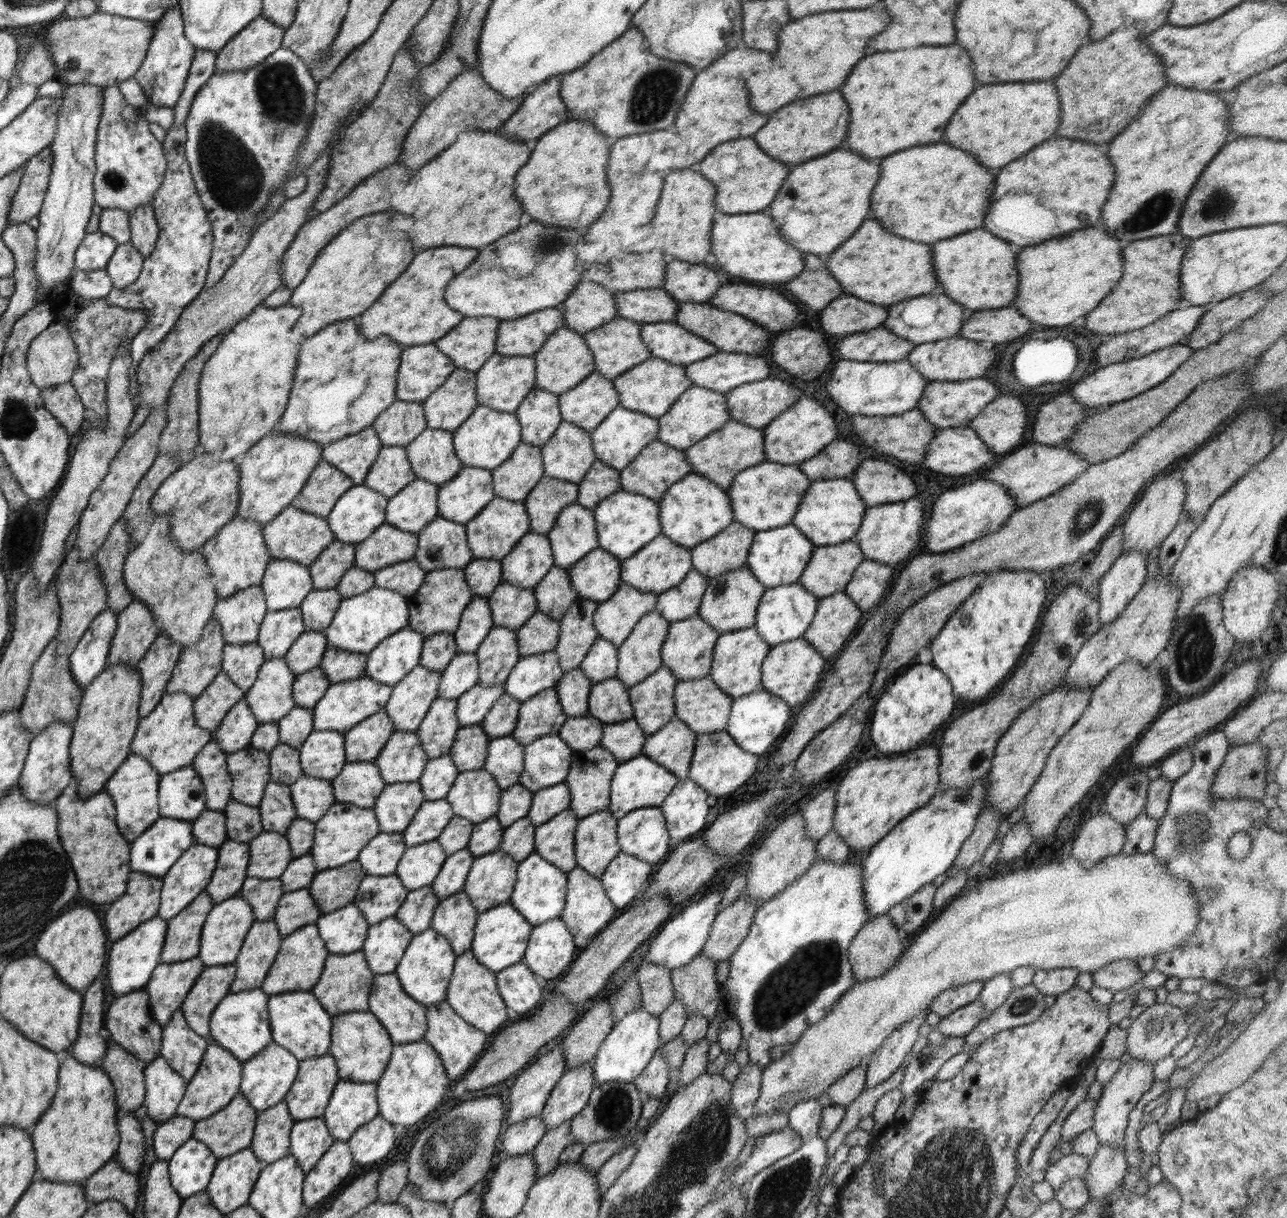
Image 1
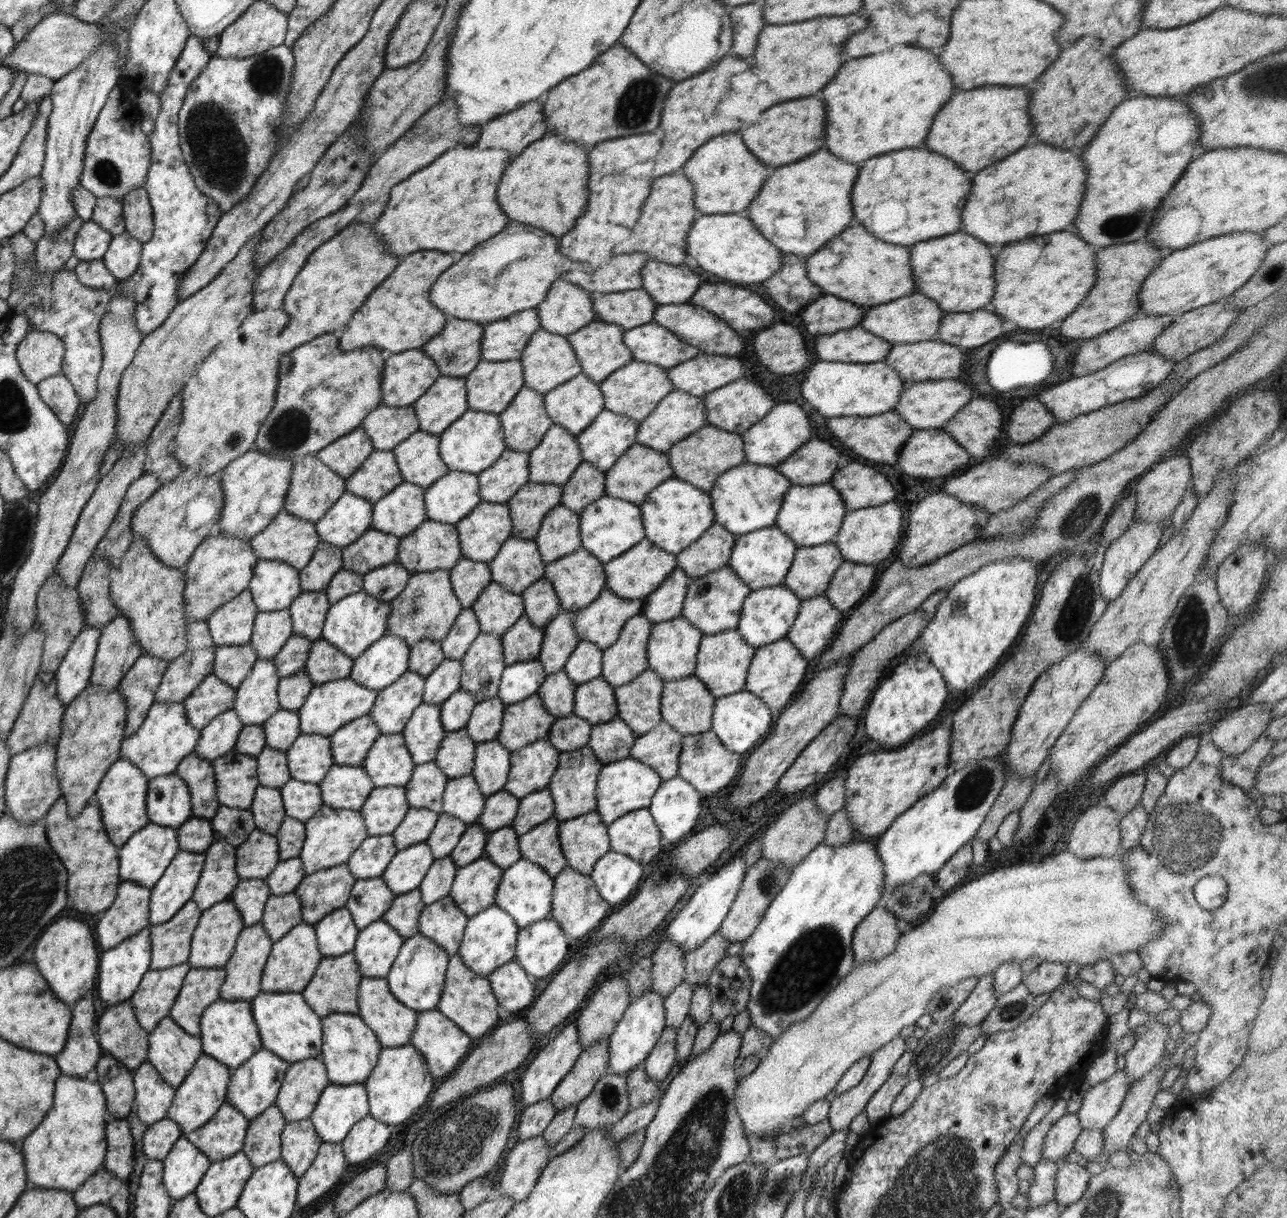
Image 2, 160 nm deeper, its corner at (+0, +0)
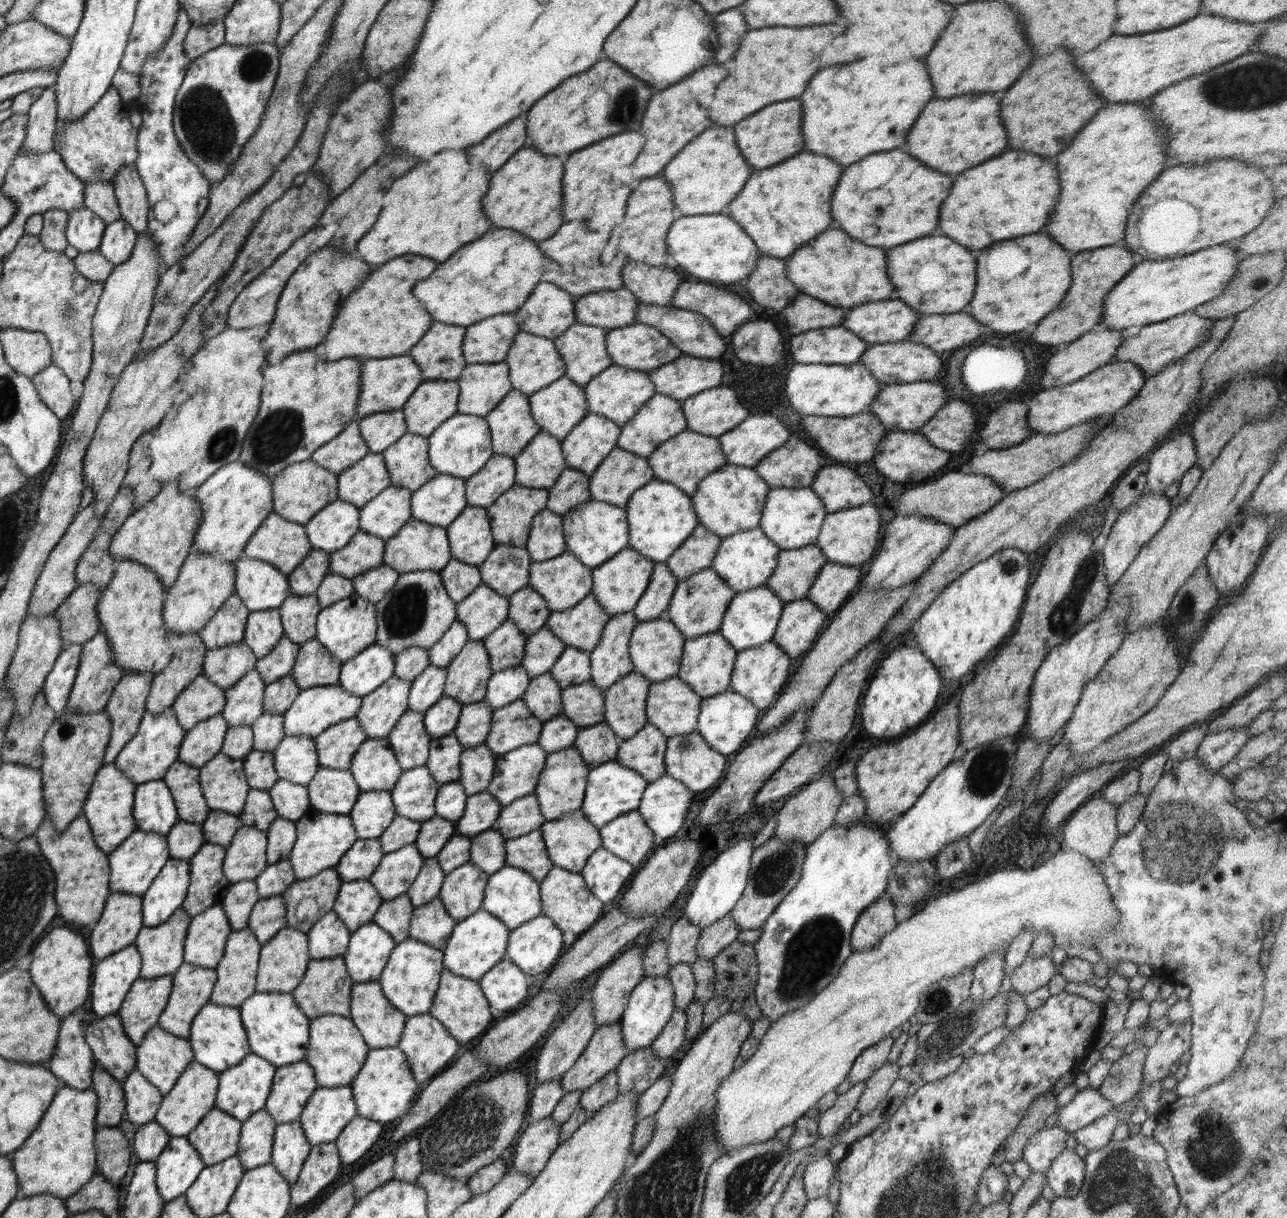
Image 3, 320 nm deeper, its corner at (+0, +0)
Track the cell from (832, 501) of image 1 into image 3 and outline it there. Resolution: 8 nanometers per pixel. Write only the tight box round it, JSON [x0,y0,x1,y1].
[759,487,828,550]

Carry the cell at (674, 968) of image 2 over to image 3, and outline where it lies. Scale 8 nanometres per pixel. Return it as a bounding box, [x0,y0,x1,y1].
[666,915,701,968]

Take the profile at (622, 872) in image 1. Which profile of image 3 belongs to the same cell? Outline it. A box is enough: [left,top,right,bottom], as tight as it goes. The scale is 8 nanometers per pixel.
[580,847,636,903]

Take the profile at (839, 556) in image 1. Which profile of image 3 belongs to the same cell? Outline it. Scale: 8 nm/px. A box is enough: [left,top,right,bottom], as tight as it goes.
[764,544,828,603]

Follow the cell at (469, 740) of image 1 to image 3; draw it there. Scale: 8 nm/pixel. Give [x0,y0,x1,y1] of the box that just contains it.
[426,733,464,785]

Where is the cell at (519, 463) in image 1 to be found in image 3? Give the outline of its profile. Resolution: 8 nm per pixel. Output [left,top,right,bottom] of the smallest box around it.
[466,454,516,507]

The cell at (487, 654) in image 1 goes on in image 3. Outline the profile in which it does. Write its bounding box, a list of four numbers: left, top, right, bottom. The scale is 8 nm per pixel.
[443,639,494,705]

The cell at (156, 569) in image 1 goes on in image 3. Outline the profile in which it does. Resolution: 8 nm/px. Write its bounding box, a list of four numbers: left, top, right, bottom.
[96,560,174,674]

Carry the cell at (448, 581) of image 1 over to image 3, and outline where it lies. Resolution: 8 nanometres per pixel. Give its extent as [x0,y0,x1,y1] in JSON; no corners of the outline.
[375,571,457,653]

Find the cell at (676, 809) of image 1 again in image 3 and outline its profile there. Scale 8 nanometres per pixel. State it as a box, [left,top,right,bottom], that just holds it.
[637,775,694,843]

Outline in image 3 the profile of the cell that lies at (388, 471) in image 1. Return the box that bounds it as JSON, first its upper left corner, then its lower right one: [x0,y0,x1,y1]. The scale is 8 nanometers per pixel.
[338,452,392,509]

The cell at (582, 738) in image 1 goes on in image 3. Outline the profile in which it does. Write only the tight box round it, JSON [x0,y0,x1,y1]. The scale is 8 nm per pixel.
[537,713,580,753]

